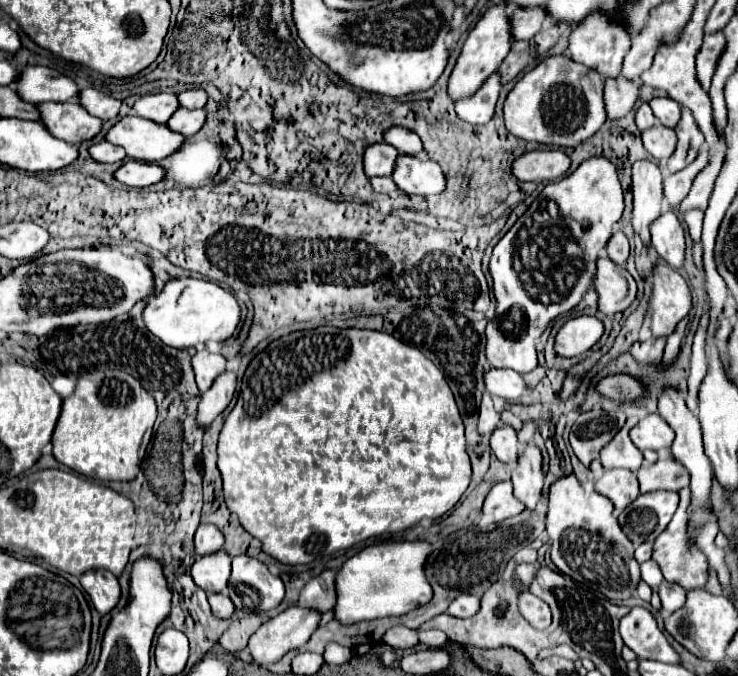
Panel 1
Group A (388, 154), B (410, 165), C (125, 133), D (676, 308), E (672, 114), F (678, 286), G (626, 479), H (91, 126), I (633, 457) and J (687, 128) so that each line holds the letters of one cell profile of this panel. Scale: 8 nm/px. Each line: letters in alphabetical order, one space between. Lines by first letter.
A
B
C
D F
E
G
H
I
J

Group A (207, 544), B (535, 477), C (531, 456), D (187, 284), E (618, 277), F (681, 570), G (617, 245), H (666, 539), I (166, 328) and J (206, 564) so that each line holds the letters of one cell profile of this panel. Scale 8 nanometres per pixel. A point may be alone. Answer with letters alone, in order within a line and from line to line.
A
B C
D I
E
F H
G
J

